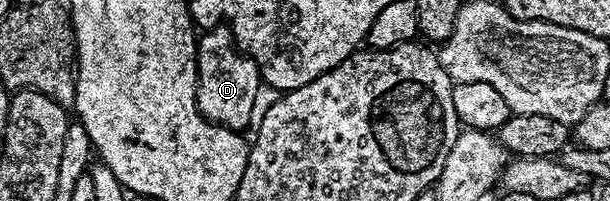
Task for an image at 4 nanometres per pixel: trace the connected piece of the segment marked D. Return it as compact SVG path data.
M225 24L211 26L199 37L196 68L198 69L196 88L198 111L209 122L215 122L218 126L227 126L229 130L239 132L245 131L252 120L252 100L256 100L260 75L254 59L239 50L229 26Z

